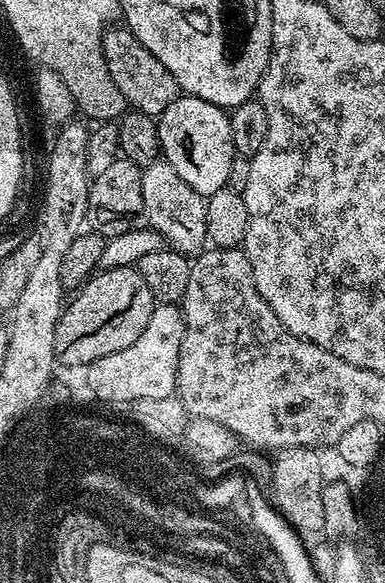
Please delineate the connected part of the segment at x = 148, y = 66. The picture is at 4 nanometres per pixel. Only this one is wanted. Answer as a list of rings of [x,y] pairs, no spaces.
[[[125,27],[107,28],[103,32],[102,58],[106,64],[105,73],[112,75],[112,83],[120,87],[120,95],[124,95],[127,106],[135,113],[157,119],[180,96],[172,71],[168,71],[168,67],[164,67],[164,63],[160,63],[160,59],[156,59],[156,55],[152,55],[152,51],[141,45]]]

